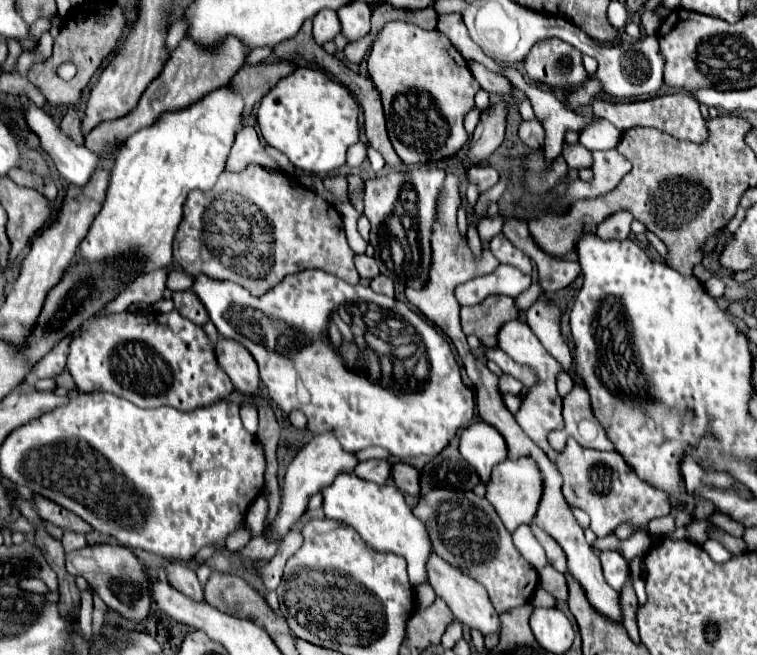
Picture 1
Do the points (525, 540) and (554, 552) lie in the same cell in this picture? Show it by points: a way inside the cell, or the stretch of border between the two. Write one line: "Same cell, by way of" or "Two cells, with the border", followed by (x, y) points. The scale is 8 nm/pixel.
Two cells, with the border (530, 525), (530, 528), (532, 529), (534, 536), (536, 536), (538, 542), (540, 542), (540, 544), (544, 547), (549, 565)

